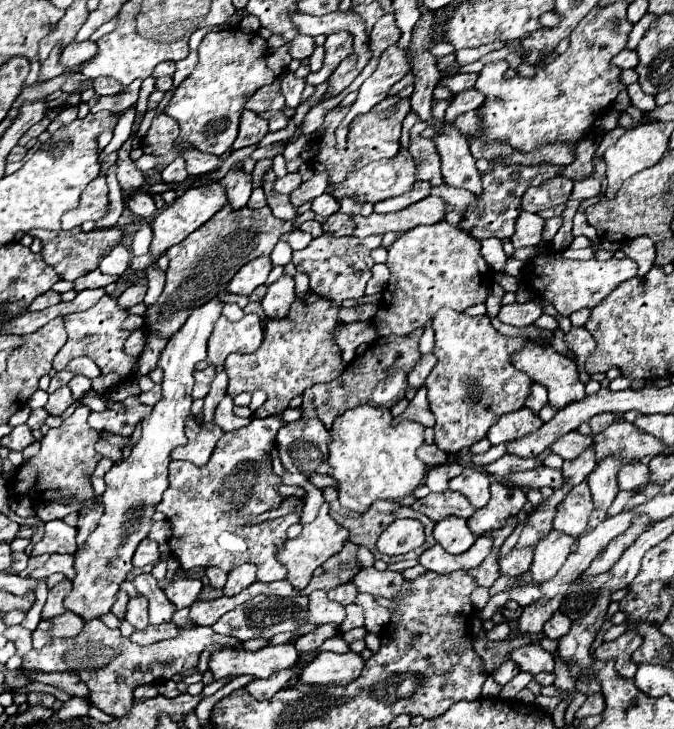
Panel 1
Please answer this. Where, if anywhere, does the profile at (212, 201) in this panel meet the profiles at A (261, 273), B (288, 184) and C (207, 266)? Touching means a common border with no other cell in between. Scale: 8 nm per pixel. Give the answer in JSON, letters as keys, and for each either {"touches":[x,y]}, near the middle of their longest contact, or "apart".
{"A":"apart","B":"apart","C":{"touches":[194,229]}}

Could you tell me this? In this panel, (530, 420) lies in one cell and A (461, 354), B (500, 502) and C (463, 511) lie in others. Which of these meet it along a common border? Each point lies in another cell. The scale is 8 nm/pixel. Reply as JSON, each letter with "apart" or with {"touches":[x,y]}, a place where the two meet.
{"A":{"touches":[501,416]},"B":"apart","C":"apart"}

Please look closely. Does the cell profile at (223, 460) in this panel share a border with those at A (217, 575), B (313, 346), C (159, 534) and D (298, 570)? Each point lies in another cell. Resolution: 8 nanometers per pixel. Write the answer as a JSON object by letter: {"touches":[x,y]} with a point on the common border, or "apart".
{"A":{"touches":[219,567]},"B":{"touches":[267,416]},"C":{"touches":[171,529]},"D":{"touches":[281,560]}}

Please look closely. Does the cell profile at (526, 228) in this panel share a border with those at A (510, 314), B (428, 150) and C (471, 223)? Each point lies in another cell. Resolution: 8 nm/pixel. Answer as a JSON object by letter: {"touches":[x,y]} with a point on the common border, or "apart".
{"A":"apart","B":"apart","C":{"touches":[514,224]}}

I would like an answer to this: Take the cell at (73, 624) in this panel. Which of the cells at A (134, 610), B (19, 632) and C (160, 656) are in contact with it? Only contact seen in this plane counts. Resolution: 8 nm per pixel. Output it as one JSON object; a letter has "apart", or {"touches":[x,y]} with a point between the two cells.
{"A":"apart","B":"apart","C":{"touches":[66,637]}}

